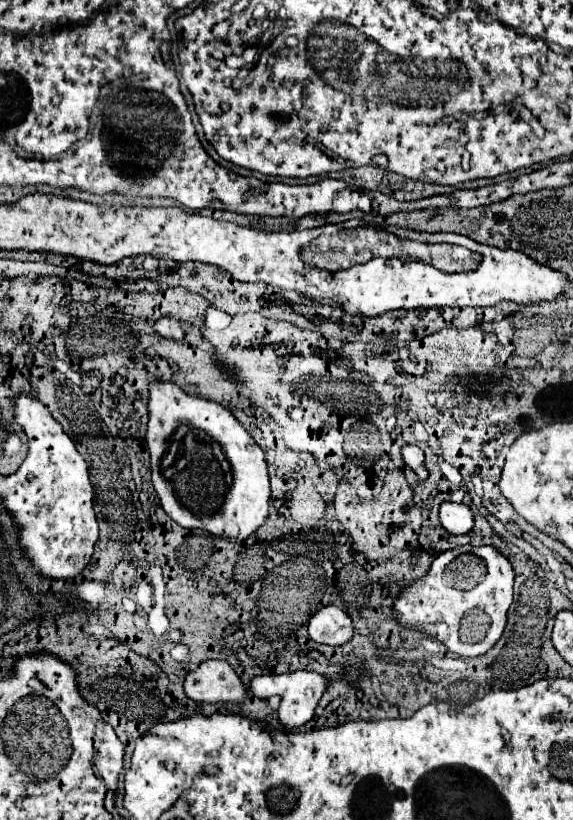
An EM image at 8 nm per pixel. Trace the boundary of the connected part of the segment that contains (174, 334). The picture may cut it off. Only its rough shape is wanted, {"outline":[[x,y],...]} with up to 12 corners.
{"outline":[[160,316],[154,322],[156,334],[184,340],[180,322],[172,316]]}

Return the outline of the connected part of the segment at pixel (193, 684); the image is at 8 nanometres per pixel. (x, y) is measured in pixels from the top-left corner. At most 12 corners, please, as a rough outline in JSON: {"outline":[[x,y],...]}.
{"outline":[[204,660],[186,674],[196,702],[244,704],[248,690],[224,660]]}

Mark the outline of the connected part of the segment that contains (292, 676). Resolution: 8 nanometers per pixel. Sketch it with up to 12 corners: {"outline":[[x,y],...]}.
{"outline":[[304,670],[256,676],[254,696],[281,695],[278,720],[312,720],[328,680]]}

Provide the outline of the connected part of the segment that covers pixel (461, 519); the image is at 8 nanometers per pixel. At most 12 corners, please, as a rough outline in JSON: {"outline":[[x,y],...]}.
{"outline":[[442,502],[440,524],[450,534],[468,534],[474,514],[464,502]]}

